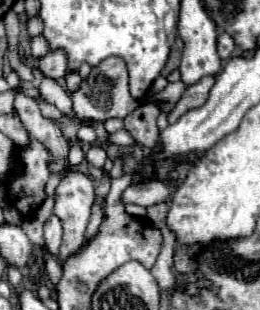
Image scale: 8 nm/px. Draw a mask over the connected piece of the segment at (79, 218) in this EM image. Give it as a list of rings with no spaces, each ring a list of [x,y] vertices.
[[[66,167],[62,181],[54,191],[54,209],[52,213],[60,219],[64,229],[64,241],[58,255],[58,261],[64,263],[76,249],[84,243],[84,231],[90,219],[90,209],[94,203],[94,181]]]

